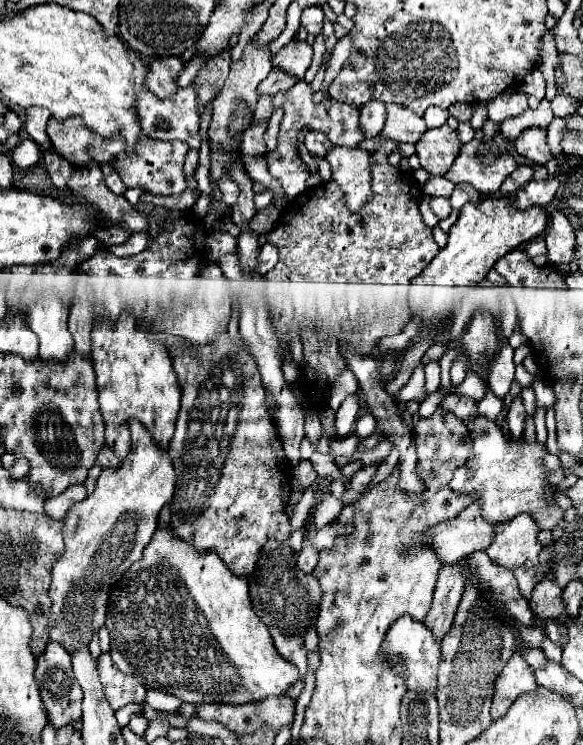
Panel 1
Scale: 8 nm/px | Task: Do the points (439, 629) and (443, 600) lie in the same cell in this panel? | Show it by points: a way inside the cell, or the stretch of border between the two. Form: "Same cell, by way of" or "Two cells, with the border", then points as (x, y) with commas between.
Same cell, by way of (442, 629), (446, 622)

